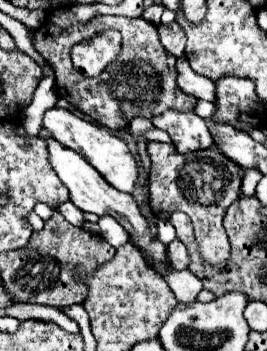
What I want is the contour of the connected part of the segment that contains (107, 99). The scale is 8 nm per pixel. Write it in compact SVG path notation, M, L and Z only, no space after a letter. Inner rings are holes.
M96 16L84 26L68 26L62 30L58 30L56 24L46 22L34 34L34 48L54 68L58 96L68 100L76 110L90 116L100 126L106 126L110 130L120 130L128 126L128 122L136 116L150 118L166 110L194 112L196 98L184 94L176 86L176 68L174 68L176 58L164 50L164 46L158 40L156 26L146 22L144 18ZM100 24L108 24L108 28L120 30L124 48L120 52L120 60L116 60L116 64L110 64L108 72L102 72L100 76L88 80L86 76L80 76L80 72L72 68L72 60L68 52L72 50L72 44L76 44L76 40L84 40L84 36L92 36L92 32L96 32Z

